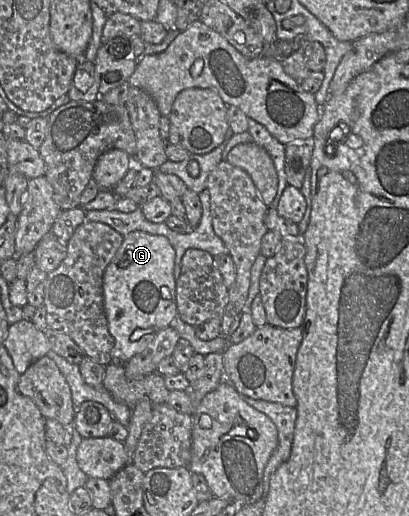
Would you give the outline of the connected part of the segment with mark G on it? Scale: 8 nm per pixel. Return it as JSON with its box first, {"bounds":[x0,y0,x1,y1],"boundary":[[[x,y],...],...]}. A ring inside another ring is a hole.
{"bounds":[103,231,178,363],"boundary":[[[133,231],[124,236],[103,275],[105,314],[108,330],[114,338],[112,362],[126,363],[142,352],[156,336],[156,333],[151,333],[131,341],[130,336],[136,329],[166,328],[178,314],[174,265],[175,249],[165,236],[143,231]]]}

